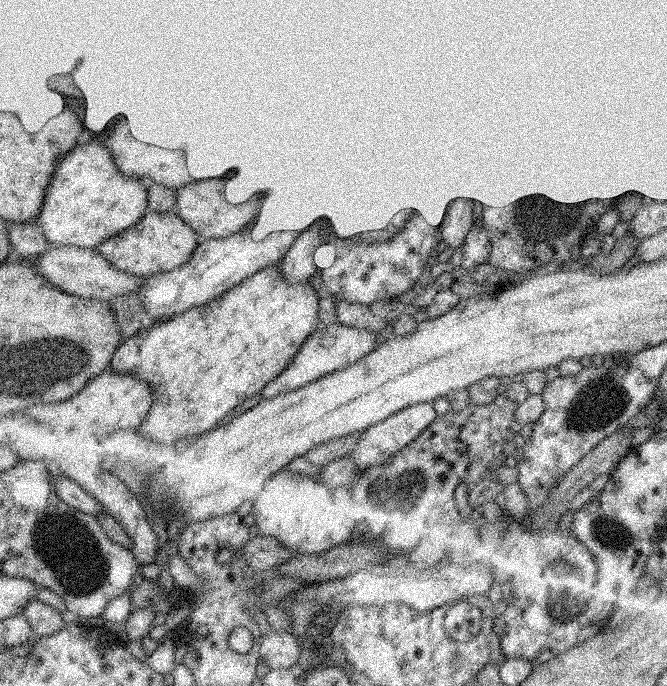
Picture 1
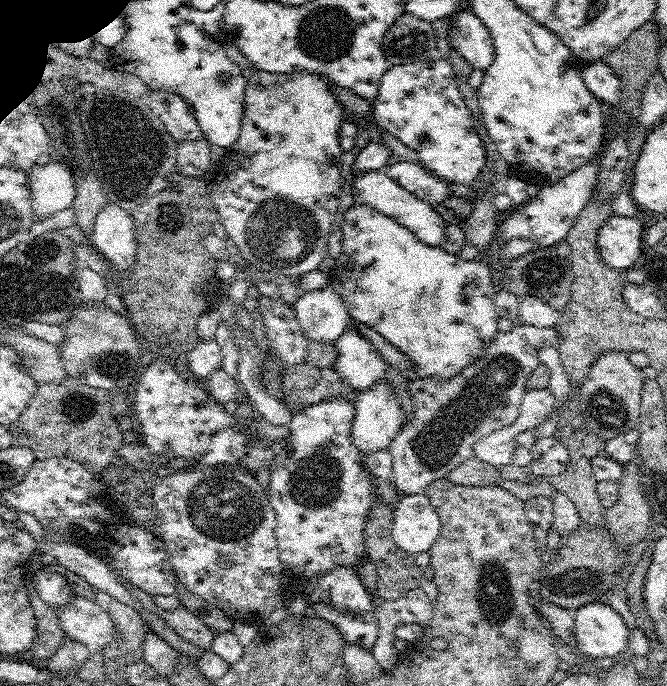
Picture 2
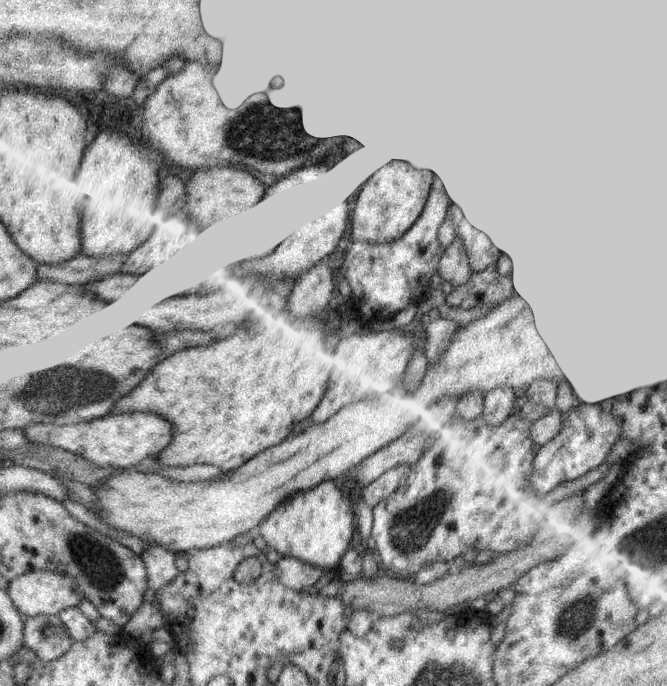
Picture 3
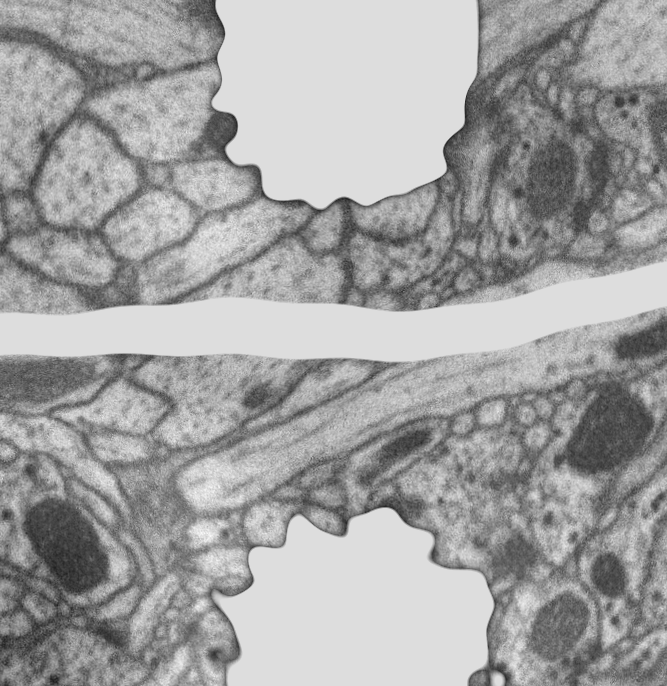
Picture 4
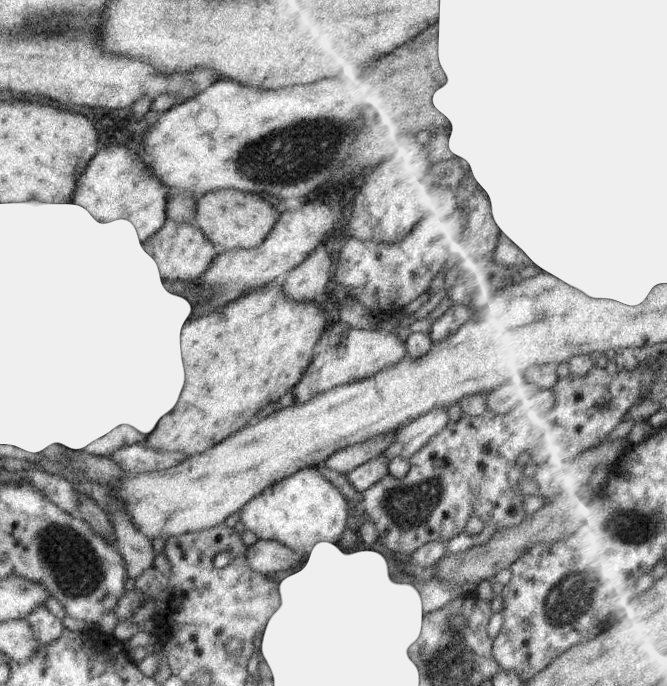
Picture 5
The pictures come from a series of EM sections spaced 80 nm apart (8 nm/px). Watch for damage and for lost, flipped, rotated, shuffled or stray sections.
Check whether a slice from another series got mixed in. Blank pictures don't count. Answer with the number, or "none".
2

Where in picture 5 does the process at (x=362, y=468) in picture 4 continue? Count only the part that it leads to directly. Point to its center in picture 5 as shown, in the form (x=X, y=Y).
(x=411, y=437)

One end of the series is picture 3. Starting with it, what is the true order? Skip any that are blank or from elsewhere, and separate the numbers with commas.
3, 5, 1, 4

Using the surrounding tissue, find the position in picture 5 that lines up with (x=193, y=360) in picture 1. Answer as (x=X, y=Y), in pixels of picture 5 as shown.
(x=207, y=370)

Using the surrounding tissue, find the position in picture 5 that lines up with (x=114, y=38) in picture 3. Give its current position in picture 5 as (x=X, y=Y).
(x=133, y=58)

